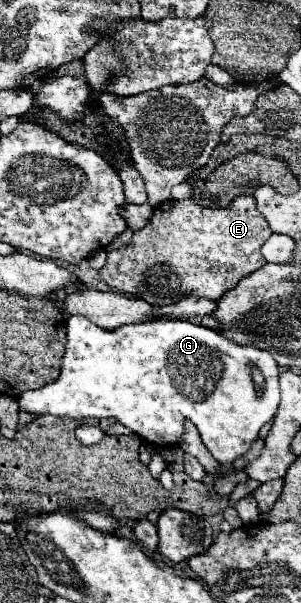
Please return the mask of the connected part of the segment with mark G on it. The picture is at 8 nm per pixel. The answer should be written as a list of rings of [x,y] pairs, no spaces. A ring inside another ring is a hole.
[[[72,315],[66,321],[66,353],[60,377],[36,391],[18,397],[20,411],[32,415],[66,415],[70,419],[118,419],[124,427],[156,447],[176,447],[182,443],[184,421],[192,421],[206,449],[222,465],[246,455],[258,431],[278,409],[278,365],[270,353],[252,345],[236,345],[218,331],[182,319],[162,319],[138,325],[124,325],[114,331],[94,325],[90,319]]]

